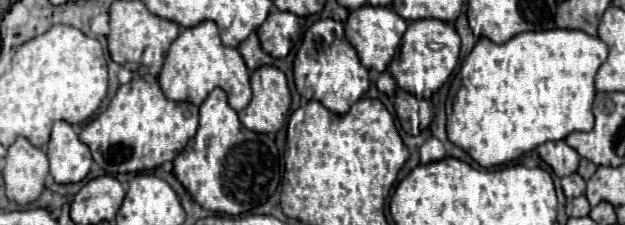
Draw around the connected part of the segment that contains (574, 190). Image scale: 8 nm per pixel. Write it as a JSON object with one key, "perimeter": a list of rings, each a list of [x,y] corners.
{"perimeter":[[[570,174],[570,176],[562,178],[562,190],[568,200],[582,196],[586,192],[586,180],[580,174]]]}

